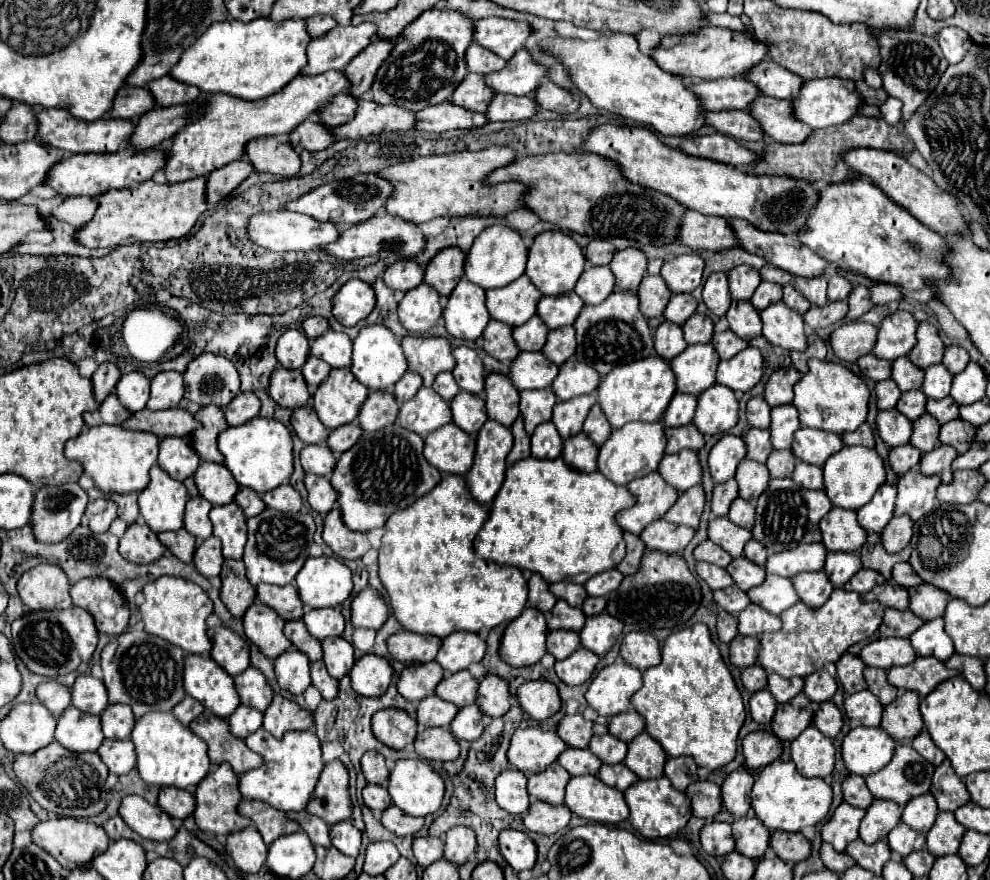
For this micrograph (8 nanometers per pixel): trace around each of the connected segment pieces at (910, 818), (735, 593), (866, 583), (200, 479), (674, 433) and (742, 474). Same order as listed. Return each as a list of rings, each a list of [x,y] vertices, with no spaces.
[[[926,793],[926,795],[914,797],[914,799],[904,807],[902,821],[904,821],[906,825],[910,825],[912,829],[920,831],[920,833],[928,833],[930,827],[932,827],[934,821],[936,821],[936,815],[938,815],[936,799],[932,797],[932,793]]]
[[[730,585],[728,589],[714,591],[714,601],[718,603],[720,609],[724,609],[728,613],[740,613],[742,609],[748,607],[750,597],[738,585]]]
[[[860,569],[860,571],[844,585],[844,589],[856,591],[856,593],[868,593],[870,589],[874,589],[876,585],[882,585],[882,583],[886,583],[886,579],[884,579],[878,571]]]
[[[200,463],[196,475],[194,475],[196,487],[204,499],[208,499],[212,505],[224,505],[232,503],[234,495],[238,493],[240,485],[236,483],[234,475],[228,471],[226,465],[220,463]]]
[[[684,425],[684,427],[666,427],[666,437],[668,437],[668,447],[666,453],[678,453],[682,449],[692,449],[700,451],[704,447],[704,435],[696,429],[696,425]]]
[[[744,459],[744,461],[738,465],[736,481],[738,481],[738,485],[740,485],[740,497],[754,503],[754,501],[768,489],[770,471],[768,471],[768,467],[762,465],[762,463]]]

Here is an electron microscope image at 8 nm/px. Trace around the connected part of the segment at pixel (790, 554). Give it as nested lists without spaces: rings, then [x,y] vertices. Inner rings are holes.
[[[810,543],[768,557],[766,571],[782,577],[794,577],[800,571],[820,571],[824,567],[824,561],[826,561],[824,545]]]

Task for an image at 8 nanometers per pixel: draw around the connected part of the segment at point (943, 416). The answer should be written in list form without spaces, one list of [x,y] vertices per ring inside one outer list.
[[[944,397],[944,399],[940,399],[940,401],[928,399],[926,409],[928,409],[928,413],[932,413],[942,425],[948,423],[948,421],[952,421],[952,419],[958,419],[958,417],[960,417],[960,413],[958,413],[960,405],[958,405],[952,397]]]

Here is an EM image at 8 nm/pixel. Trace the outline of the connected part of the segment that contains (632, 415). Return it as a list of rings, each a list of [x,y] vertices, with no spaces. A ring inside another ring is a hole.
[[[650,355],[646,359],[620,365],[608,373],[598,387],[598,405],[604,409],[614,429],[630,421],[662,421],[672,395],[676,393],[676,377],[666,359]]]

